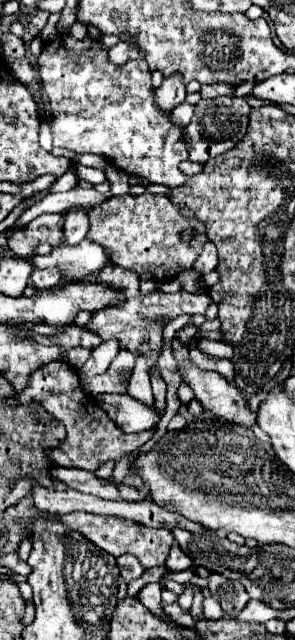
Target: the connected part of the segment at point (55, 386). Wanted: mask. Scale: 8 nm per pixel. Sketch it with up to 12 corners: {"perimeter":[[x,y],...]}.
{"perimeter":[[50,362],[34,396],[66,426],[56,466],[98,470],[154,432],[124,434],[80,390],[72,366]]}

